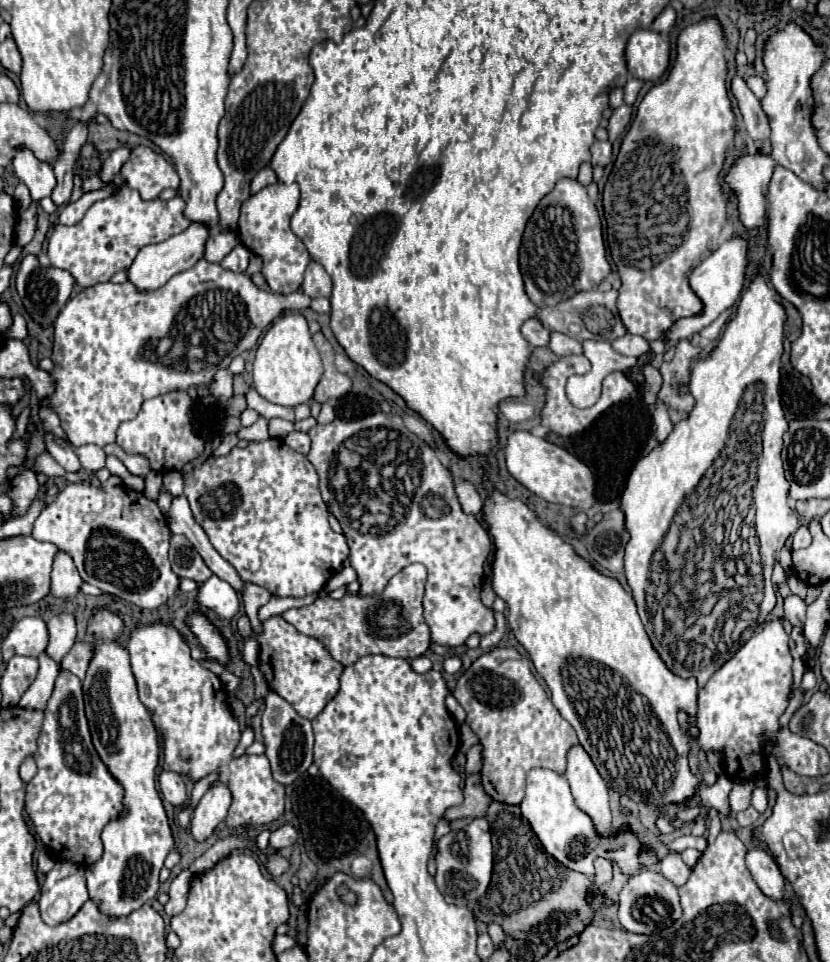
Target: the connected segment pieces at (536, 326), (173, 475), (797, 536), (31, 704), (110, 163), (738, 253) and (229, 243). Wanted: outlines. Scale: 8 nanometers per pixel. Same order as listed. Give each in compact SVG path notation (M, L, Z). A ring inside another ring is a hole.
M536 317L528 319L528 321L522 325L522 335L526 337L526 341L528 341L532 347L548 345L548 339L550 339L550 331L544 329L544 325L540 325L540 321L536 321Z
M169 471L163 474L162 489L173 496L183 494L184 476L179 471Z
M798 527L798 531L792 535L792 547L794 549L802 549L802 547L808 547L812 543L812 537L810 537L810 531L808 527Z
M42 653L38 657L40 661L40 671L38 671L38 677L36 681L30 685L30 689L22 695L20 699L20 707L22 709L38 709L38 711L44 711L46 709L46 703L52 695L52 689L54 689L54 679L56 679L56 673L58 673L58 663L54 659L50 659L46 653Z
M120 145L116 151L112 151L110 157L106 159L104 169L102 169L104 181L110 181L120 171L120 167L128 161L128 157L130 157L130 147L128 145Z
M734 235L732 239L724 241L710 257L706 257L690 275L690 287L702 299L704 313L676 321L672 325L672 329L666 333L666 339L670 343L678 343L680 339L688 339L694 333L708 327L722 311L732 307L740 299L740 293L746 285L746 267L748 267L748 239L744 239L740 235Z
M212 229L210 237L206 241L206 253L204 259L218 263L220 259L224 259L236 245L238 245L238 237L236 233L222 233L220 229Z

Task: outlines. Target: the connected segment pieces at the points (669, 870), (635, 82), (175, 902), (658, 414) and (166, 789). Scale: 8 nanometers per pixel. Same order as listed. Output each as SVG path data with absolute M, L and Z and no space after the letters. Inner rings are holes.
M668 853L662 861L660 861L660 873L672 881L676 887L682 887L688 877L690 877L690 867L682 861L682 857L678 853Z
M630 79L626 85L624 85L624 103L626 105L632 105L638 97L638 91L642 87L642 81L640 79Z
M182 871L170 885L170 901L164 905L164 911L168 917L180 915L182 909L186 907L186 897L188 897L188 877L192 877L190 871Z
M658 401L658 407L652 417L654 417L654 425L656 425L656 439L658 439L658 443L664 443L666 437L672 433L672 423L668 417L668 409L664 407L662 401Z
M162 771L158 777L160 783L160 791L164 795L164 799L168 803L172 803L176 809L182 809L188 803L188 793L186 793L186 785L180 777L180 773L172 773L172 771Z

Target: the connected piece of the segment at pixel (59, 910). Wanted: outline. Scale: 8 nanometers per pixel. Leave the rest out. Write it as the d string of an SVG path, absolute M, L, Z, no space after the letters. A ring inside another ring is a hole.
M58 861L52 871L46 873L40 889L38 905L44 923L58 925L72 919L86 901L88 889L84 867L72 861Z

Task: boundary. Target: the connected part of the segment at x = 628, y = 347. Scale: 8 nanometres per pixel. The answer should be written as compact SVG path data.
M626 333L626 335L620 337L620 339L616 339L616 341L612 343L612 347L614 347L618 353L622 353L622 355L632 355L632 357L640 357L640 355L644 355L644 353L650 351L650 343L648 343L644 337L630 335L630 333Z

